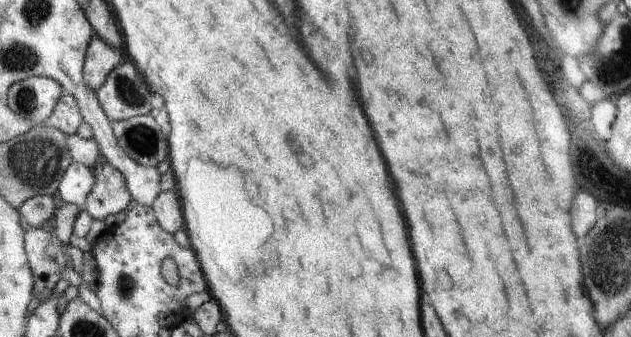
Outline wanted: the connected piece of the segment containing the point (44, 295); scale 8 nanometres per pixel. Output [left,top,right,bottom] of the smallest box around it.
[23,228,70,303]

